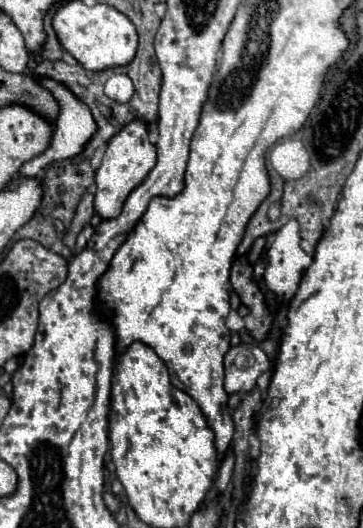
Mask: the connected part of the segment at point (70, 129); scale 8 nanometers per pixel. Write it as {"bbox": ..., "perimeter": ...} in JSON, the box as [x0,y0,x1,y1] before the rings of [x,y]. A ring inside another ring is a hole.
{"bbox":[18,77,98,177],"perimeter":[[[38,77],[38,83],[42,83],[42,87],[46,87],[54,95],[54,99],[58,99],[58,105],[62,107],[62,111],[58,111],[58,123],[54,125],[54,135],[52,135],[48,149],[42,155],[34,157],[32,161],[24,163],[22,169],[18,171],[18,175],[24,175],[24,177],[42,177],[50,163],[54,163],[58,159],[70,159],[74,155],[80,155],[84,145],[92,139],[94,131],[98,129],[86,103],[78,103],[78,99],[74,99],[74,93],[66,91],[66,87],[62,87],[62,83],[54,83],[54,79],[42,79],[42,77]]]}

